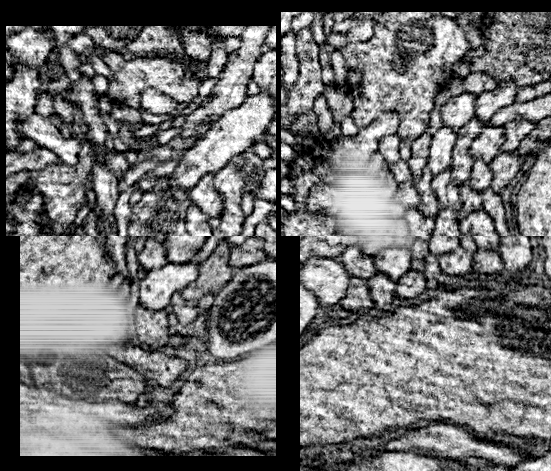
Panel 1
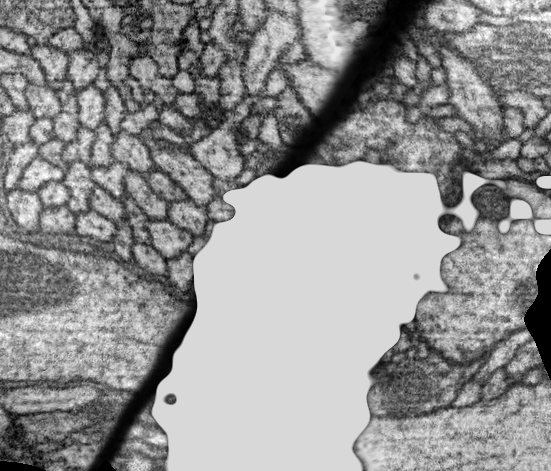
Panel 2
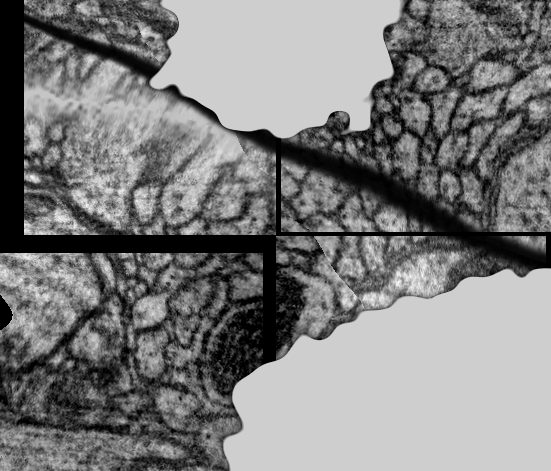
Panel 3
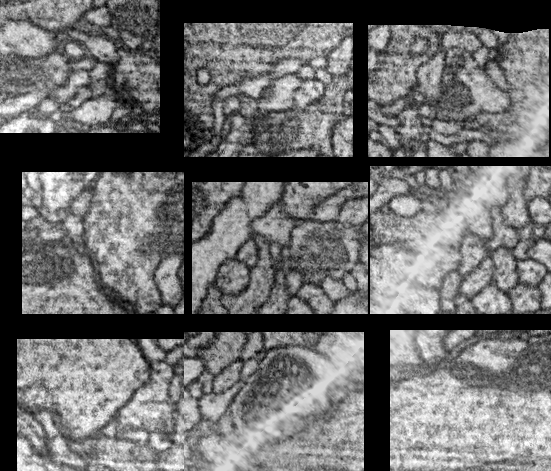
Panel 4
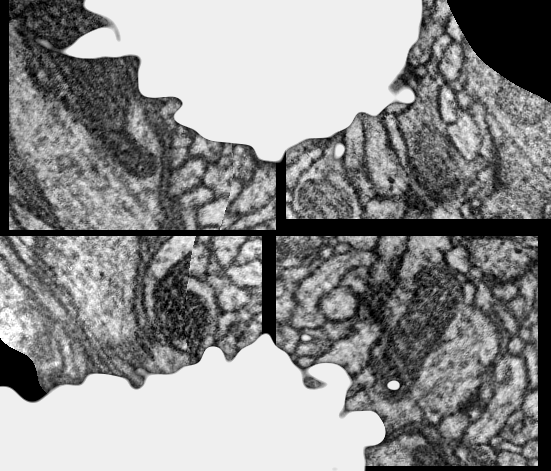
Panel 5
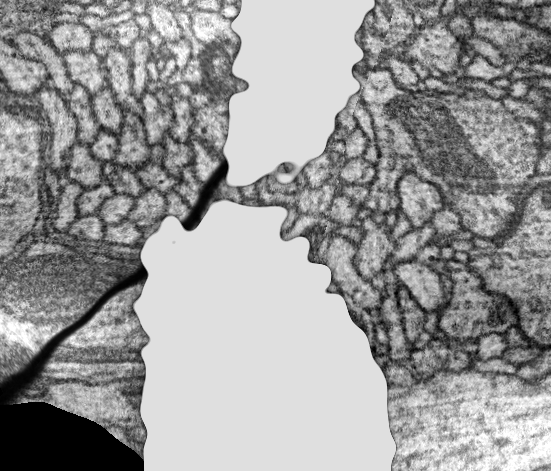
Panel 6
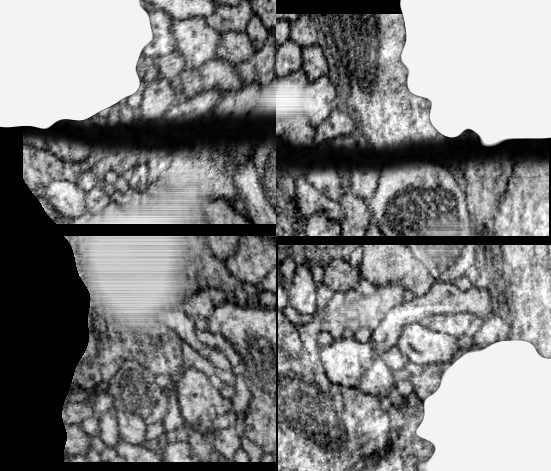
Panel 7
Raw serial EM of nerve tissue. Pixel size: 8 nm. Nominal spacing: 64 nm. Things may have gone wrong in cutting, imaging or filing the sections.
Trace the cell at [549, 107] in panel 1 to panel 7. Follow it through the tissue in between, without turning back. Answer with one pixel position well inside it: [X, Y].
[198, 40]

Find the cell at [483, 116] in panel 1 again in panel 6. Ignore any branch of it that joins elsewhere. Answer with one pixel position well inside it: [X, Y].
[119, 69]

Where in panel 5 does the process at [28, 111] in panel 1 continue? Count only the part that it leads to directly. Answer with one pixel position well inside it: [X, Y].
[510, 379]

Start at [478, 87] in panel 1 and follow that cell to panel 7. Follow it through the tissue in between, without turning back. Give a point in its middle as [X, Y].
[158, 98]

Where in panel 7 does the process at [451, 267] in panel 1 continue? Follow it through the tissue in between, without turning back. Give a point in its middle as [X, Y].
[319, 98]

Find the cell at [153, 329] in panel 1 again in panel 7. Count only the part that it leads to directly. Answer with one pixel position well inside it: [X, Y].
[456, 323]

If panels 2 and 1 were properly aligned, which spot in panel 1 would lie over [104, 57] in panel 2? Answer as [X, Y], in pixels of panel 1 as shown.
[434, 103]

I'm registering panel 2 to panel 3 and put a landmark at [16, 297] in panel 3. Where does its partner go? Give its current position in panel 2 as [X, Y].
[483, 311]

